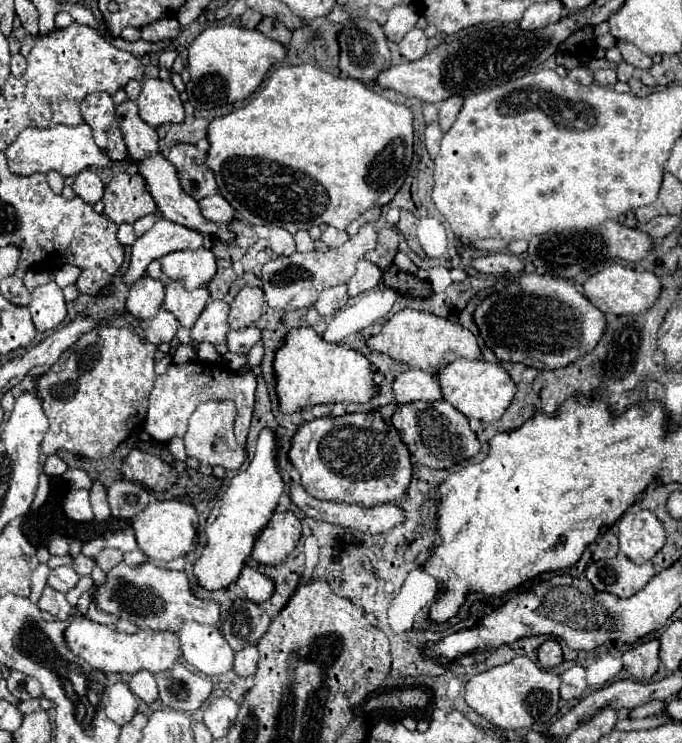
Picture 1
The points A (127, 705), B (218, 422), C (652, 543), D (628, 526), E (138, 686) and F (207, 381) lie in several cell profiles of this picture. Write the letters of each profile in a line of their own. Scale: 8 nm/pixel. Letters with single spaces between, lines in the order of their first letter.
A
B
C D
E
F

